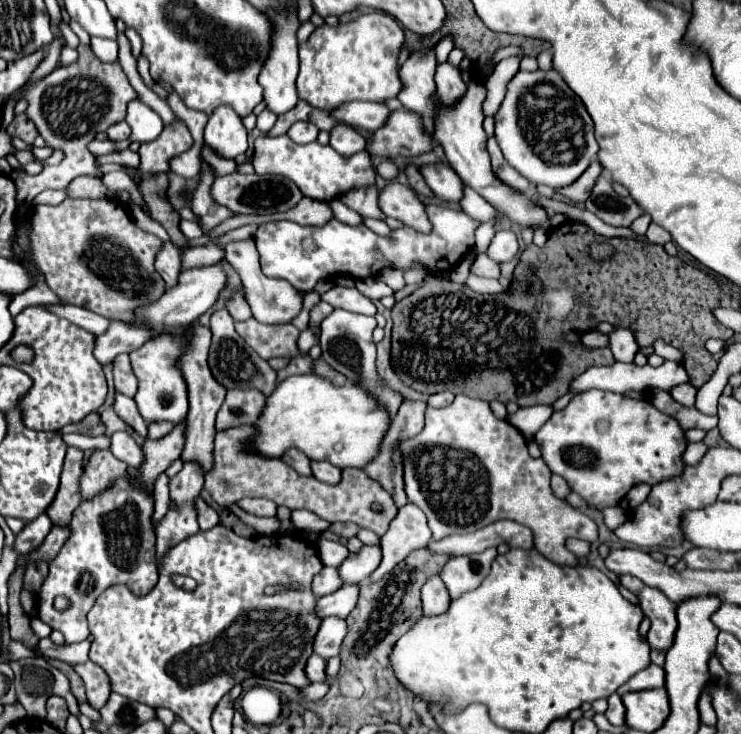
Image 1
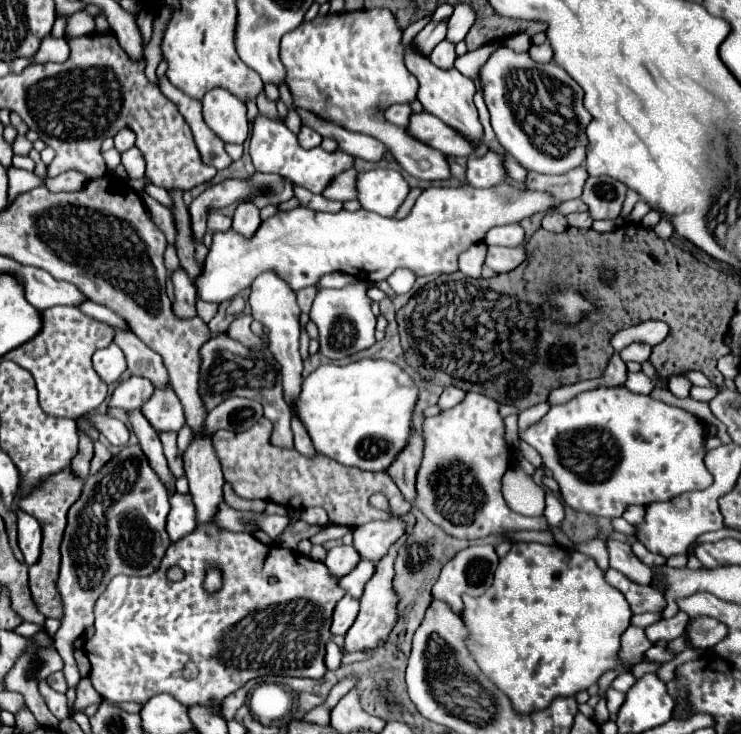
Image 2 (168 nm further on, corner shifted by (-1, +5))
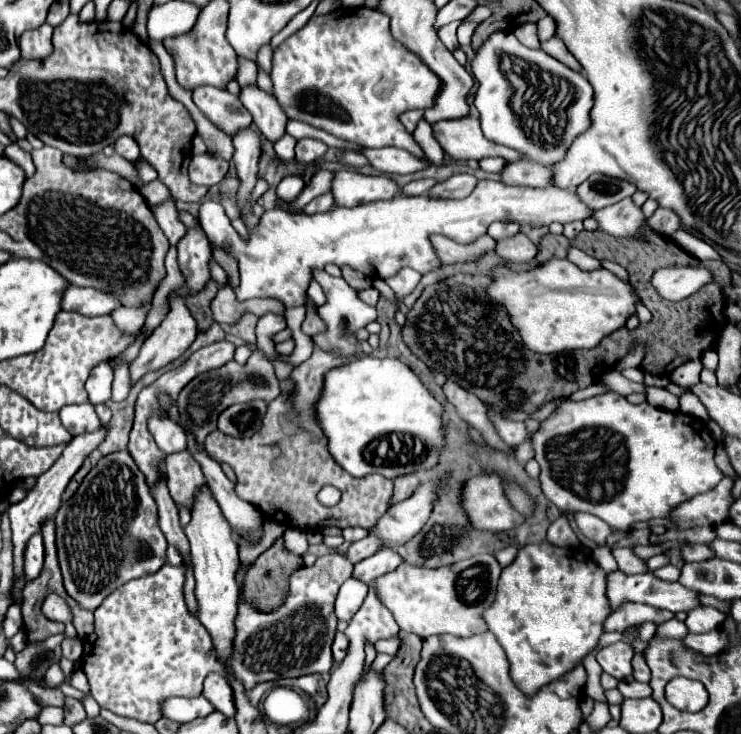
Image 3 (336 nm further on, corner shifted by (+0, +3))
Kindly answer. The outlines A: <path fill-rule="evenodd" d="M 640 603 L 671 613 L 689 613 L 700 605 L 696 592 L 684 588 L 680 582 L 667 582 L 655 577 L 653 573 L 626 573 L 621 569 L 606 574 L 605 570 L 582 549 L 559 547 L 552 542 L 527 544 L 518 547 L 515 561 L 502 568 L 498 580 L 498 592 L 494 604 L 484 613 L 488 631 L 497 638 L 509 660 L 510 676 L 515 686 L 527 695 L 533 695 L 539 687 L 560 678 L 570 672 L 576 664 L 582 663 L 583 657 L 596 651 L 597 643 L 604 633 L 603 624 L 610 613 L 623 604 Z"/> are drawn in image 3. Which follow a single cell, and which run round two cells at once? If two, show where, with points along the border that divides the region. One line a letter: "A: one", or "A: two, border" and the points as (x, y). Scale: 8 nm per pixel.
A: two, border (606, 574), (605, 594), (610, 612)

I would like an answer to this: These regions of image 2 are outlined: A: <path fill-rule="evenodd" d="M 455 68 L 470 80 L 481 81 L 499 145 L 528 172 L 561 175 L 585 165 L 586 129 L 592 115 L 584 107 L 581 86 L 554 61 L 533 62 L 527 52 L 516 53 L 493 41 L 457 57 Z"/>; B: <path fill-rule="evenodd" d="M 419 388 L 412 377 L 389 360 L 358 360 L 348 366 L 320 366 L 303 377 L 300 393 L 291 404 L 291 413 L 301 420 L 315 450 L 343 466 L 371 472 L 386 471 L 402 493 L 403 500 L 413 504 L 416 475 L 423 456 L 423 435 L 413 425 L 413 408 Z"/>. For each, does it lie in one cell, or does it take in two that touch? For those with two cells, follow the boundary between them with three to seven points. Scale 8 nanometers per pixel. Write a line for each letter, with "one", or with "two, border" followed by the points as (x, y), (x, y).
A: two, border (502, 44), (481, 66), (479, 70), (481, 80)
B: two, border (413, 425), (410, 428), (403, 448), (392, 459), (386, 470)

